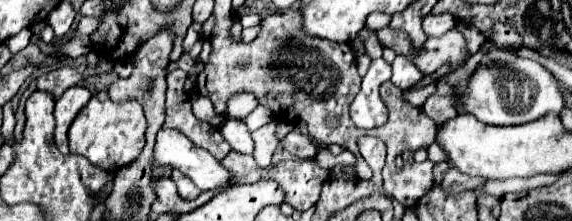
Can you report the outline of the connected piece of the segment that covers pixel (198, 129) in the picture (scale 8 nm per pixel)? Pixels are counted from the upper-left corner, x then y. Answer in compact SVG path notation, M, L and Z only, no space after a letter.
M171 72L171 84L167 84L167 118L163 128L175 128L183 132L195 146L209 150L217 160L221 160L231 150L231 146L223 140L217 126L211 126L193 114L189 96L183 88L185 80L187 72Z

